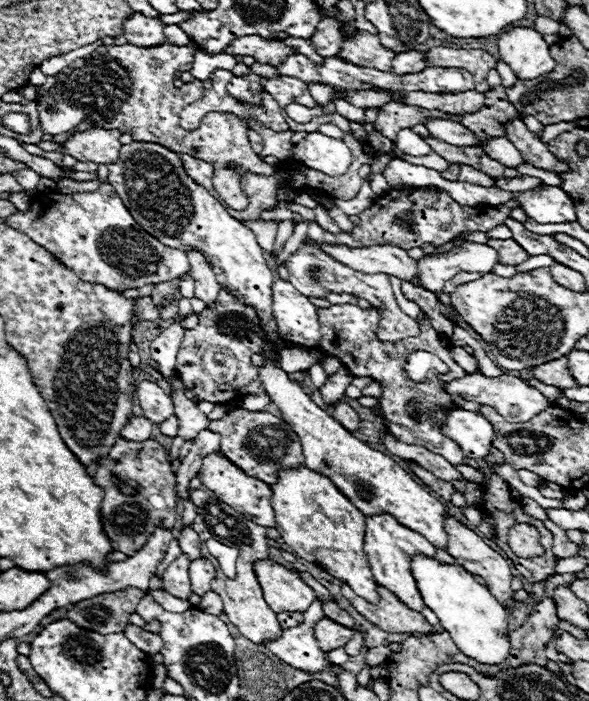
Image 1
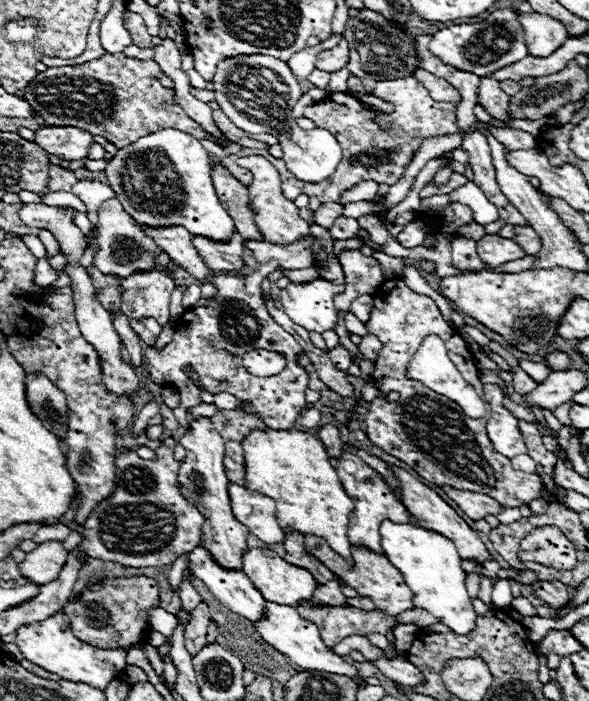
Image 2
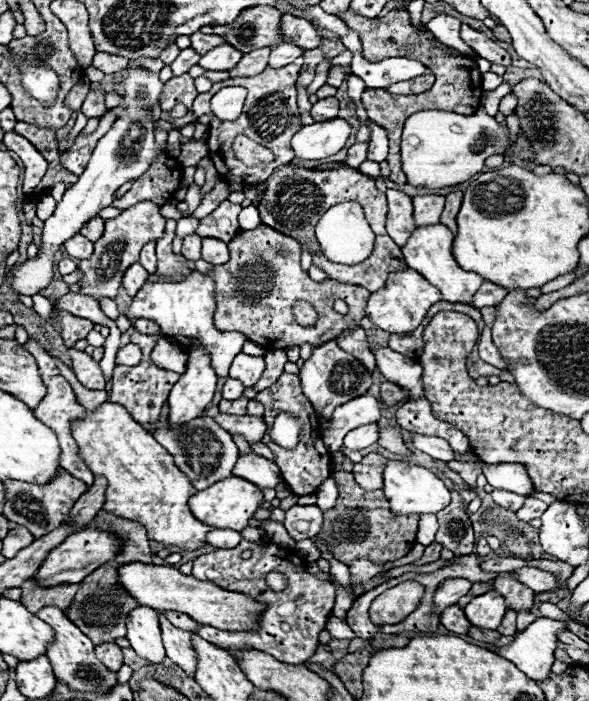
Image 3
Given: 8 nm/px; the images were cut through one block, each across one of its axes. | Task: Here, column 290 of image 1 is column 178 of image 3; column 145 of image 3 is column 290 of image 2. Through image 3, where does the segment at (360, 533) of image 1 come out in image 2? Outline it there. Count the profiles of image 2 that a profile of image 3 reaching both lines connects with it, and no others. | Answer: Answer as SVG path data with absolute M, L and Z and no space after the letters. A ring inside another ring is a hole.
M252 430L242 440L246 488L270 496L276 502L276 518L282 528L290 526L302 534L316 534L328 542L344 560L352 564L350 542L346 536L352 500L342 488L336 468L326 458L318 438L308 432L292 430Z

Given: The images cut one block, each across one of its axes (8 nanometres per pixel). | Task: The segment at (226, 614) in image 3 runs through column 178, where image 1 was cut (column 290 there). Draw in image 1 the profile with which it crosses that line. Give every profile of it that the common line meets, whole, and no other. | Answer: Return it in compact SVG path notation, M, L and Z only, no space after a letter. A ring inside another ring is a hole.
M260 560L254 564L256 578L262 586L270 608L278 612L304 612L314 600L314 590L300 580L300 576L274 560Z

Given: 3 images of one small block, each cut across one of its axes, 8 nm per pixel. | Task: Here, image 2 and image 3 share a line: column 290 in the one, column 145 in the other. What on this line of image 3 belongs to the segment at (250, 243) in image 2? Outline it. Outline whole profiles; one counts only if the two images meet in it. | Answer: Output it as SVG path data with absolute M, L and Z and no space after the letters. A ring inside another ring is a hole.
M156 241L148 242L144 248L142 248L142 254L140 254L140 264L150 272L154 274L154 270L157 268L157 257L156 257Z

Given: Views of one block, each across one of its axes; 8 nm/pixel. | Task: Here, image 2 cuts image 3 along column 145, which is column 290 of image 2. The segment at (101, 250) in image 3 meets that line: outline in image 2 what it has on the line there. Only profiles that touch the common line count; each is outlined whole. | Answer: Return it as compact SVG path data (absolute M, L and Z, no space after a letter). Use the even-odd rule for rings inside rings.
M251 155L239 158L239 165L248 168L253 174L252 184L248 186L248 198L250 198L250 208L254 210L256 228L258 228L258 232L264 234L262 238L266 242L276 244L276 246L286 246L286 244L298 242L304 236L312 236L310 226L298 216L298 208L294 206L294 202L290 202L282 196L280 176L268 160L262 156ZM255 157L257 157L257 161L255 161Z

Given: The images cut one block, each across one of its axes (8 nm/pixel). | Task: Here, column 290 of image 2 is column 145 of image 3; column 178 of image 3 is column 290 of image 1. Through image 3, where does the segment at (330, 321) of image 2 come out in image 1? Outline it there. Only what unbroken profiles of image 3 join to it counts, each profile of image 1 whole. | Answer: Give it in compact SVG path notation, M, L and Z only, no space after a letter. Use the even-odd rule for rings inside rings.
M276 280L272 298L272 310L280 328L280 336L296 336L282 338L286 342L314 348L320 340L320 324L316 316L316 306L300 294L288 280Z

